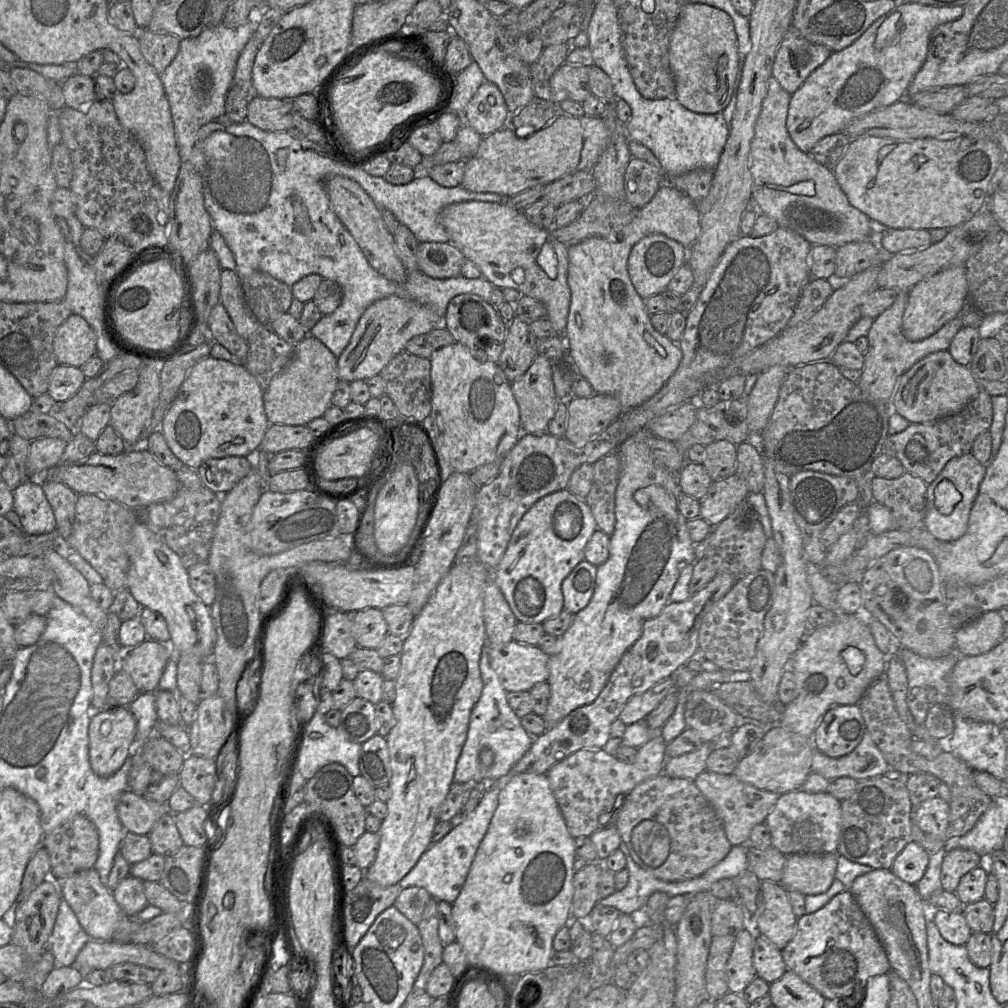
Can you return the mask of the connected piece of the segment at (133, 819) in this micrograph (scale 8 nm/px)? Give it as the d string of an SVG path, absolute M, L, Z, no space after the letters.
M130 790L123 792L117 804L118 817L127 832L148 835L154 824L166 813L167 804L147 800Z

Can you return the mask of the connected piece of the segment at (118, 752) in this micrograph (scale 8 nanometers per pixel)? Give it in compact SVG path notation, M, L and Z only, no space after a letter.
M128 706L105 708L92 713L88 727L89 761L93 772L100 777L115 774L135 747L137 725Z

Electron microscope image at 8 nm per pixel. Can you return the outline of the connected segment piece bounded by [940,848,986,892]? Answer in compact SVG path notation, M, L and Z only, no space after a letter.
M955 848L947 851L941 866L941 888L955 892L960 879L983 864L986 864L986 860L972 850Z

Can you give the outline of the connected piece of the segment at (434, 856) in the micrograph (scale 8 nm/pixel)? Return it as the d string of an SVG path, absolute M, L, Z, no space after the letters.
M494 785L487 786L490 787L469 817L461 823L455 823L453 829L444 838L431 844L414 867L397 883L401 889L417 886L425 889L436 900L444 900L450 904L456 900L498 807L501 790Z

